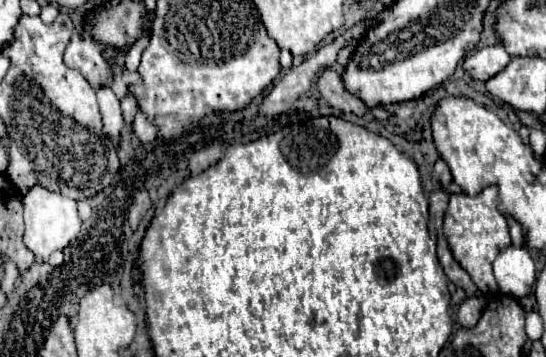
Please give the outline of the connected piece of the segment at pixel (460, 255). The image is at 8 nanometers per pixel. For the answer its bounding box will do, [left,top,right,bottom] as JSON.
[443,186,511,294]

